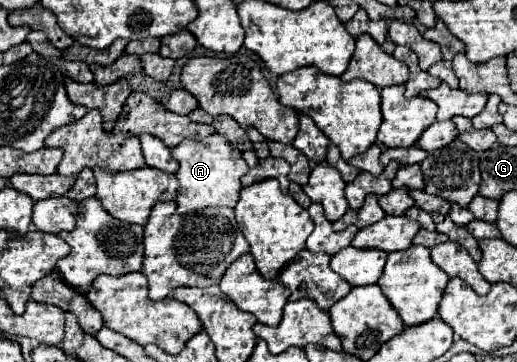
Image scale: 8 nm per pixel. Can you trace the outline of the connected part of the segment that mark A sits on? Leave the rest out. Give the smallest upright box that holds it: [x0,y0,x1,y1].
[172,134,248,214]

